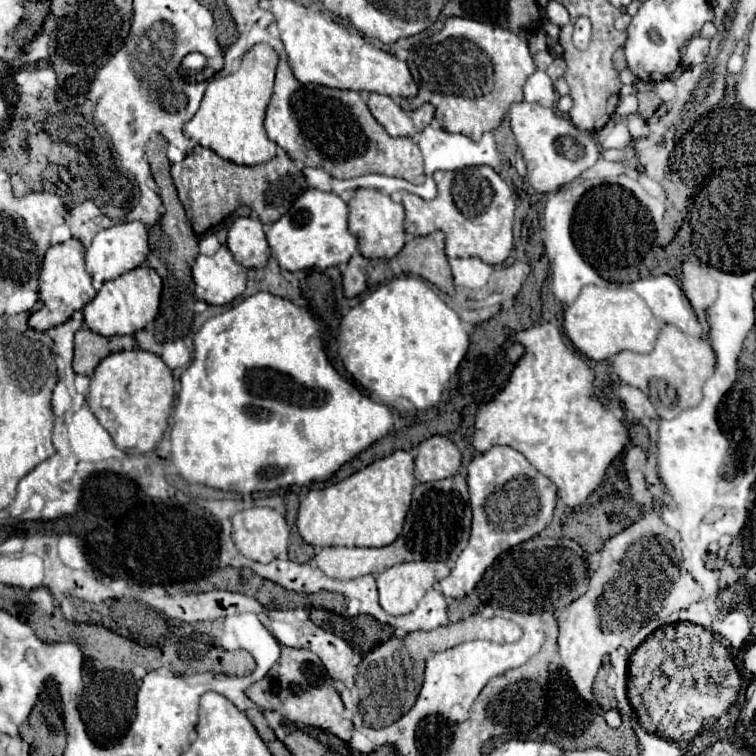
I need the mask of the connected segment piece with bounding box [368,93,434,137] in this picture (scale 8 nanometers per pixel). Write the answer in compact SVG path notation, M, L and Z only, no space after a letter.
M370 93L368 109L376 117L376 121L382 123L386 133L392 137L412 137L412 135L420 133L426 125L430 125L432 117L434 117L432 115L434 109L430 105L424 105L420 109L420 123L416 125L414 119L410 117L410 113L406 113L400 105L396 105L392 101L392 97L380 95L380 93Z

